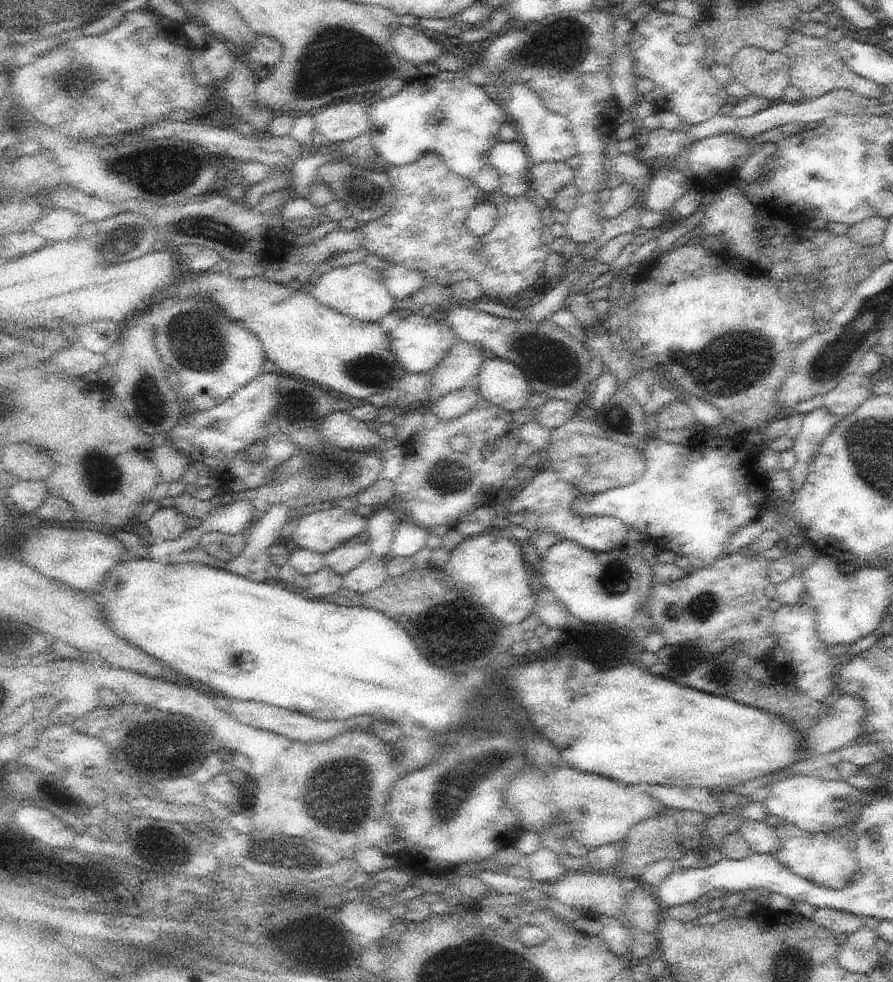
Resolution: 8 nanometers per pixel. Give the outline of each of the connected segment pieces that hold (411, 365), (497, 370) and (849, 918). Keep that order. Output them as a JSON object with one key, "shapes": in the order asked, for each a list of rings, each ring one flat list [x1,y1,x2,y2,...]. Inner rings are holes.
{"shapes":[[[422,312,410,315,402,314,401,323,390,333,391,349,397,361,408,372,431,374,437,364,451,351,457,343,457,334,445,321,437,322,431,316,423,316]],[[486,355,477,376,477,389,480,398,491,405,515,413,526,405,536,404,536,396,528,384,524,373,512,361]],[[826,907,814,909,809,917,816,924,833,931,835,935,842,932,846,932,848,935,852,934,860,930,865,924,863,917,856,916,846,911]]]}

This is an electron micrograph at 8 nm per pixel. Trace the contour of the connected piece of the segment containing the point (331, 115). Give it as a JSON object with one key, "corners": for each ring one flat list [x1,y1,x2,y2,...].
{"corners":[[337,101,313,112,316,131,332,143,343,143,369,132,369,108,358,102]]}

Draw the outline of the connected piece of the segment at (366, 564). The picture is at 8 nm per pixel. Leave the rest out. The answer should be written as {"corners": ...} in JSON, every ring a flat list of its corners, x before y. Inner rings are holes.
{"corners":[[372,555,343,577,343,587,358,594,366,594,380,588,388,577,386,561]]}

